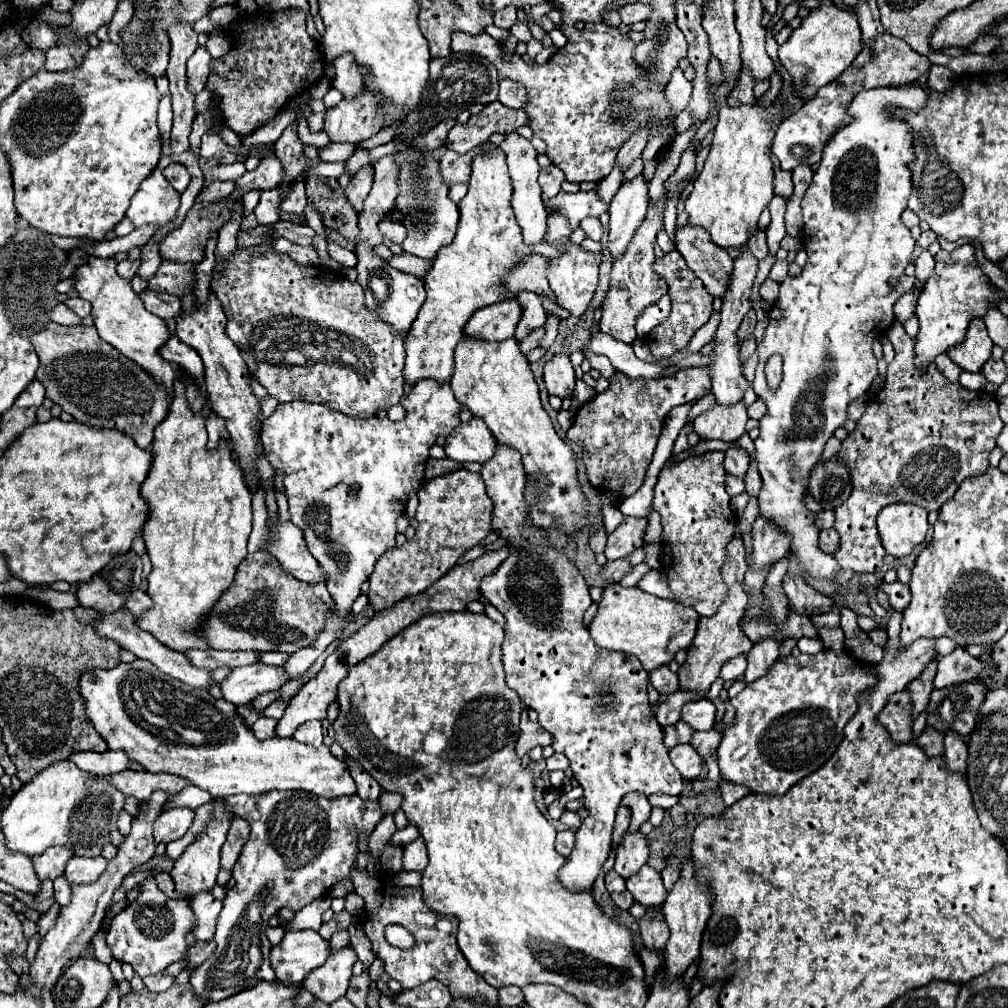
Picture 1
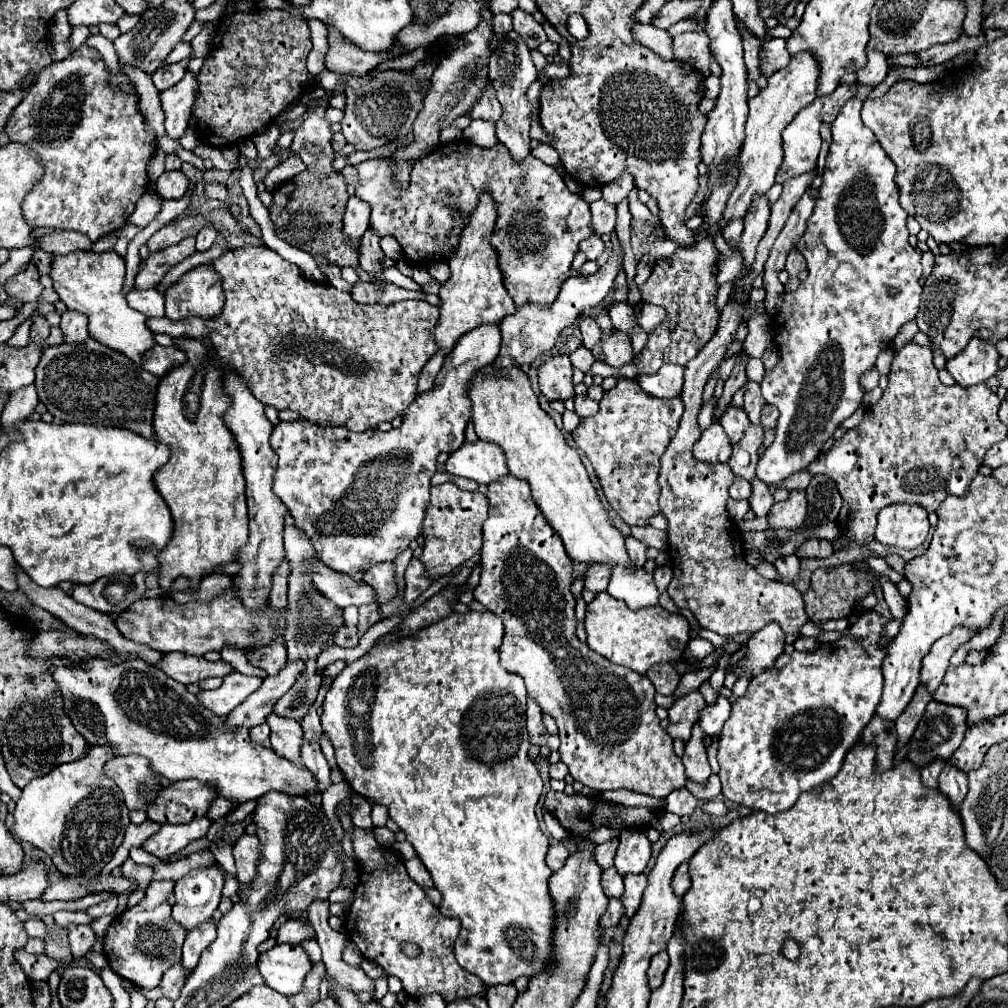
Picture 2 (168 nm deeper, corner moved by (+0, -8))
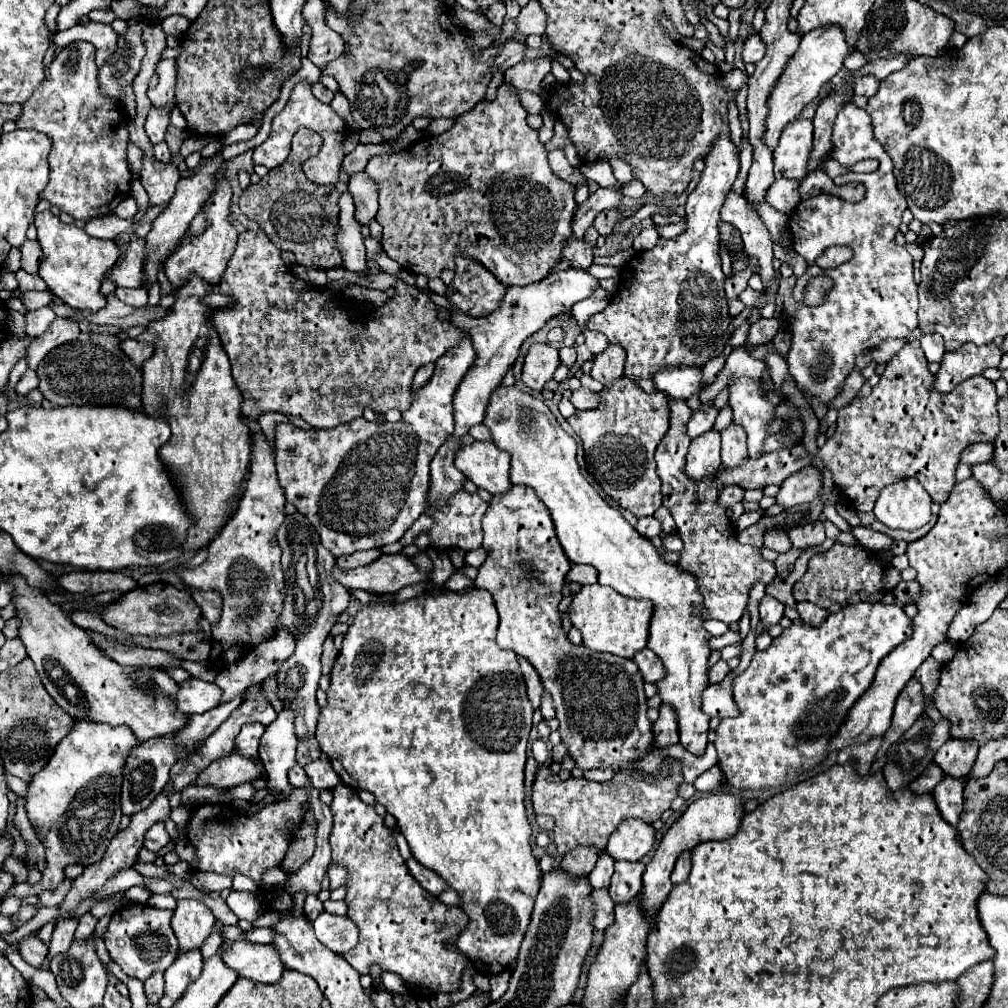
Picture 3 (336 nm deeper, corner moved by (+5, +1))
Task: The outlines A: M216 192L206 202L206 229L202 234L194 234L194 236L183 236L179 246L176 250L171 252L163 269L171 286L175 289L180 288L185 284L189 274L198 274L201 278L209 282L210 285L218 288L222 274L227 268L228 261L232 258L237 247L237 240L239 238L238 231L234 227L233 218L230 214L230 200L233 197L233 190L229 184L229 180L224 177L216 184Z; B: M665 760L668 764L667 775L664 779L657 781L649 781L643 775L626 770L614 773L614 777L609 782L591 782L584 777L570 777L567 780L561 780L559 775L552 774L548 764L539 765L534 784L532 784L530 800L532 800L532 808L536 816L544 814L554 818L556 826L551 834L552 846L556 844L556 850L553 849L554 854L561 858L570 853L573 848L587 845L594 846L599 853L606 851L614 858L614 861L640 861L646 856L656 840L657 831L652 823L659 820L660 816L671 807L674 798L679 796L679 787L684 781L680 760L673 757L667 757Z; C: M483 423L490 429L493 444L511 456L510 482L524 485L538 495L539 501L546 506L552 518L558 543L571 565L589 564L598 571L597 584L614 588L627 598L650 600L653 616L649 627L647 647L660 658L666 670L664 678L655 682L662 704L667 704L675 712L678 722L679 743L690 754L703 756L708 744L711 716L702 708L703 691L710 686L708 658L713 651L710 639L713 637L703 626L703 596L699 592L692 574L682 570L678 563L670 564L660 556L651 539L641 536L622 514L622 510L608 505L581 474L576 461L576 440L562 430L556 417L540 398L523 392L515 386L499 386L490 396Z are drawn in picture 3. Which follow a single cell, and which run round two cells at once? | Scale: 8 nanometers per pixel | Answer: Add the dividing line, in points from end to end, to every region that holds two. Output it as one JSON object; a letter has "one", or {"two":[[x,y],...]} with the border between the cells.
{"A":"one","B":{"two":[[651,824],[639,817],[626,817],[609,834],[605,846],[606,850]]},"C":"one"}

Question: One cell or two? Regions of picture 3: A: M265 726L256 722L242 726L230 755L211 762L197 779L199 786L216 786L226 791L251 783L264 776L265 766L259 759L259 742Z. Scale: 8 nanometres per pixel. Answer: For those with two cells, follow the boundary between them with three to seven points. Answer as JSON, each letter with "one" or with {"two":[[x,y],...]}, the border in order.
{"A":{"two":[[234,750],[245,757],[258,759]]}}

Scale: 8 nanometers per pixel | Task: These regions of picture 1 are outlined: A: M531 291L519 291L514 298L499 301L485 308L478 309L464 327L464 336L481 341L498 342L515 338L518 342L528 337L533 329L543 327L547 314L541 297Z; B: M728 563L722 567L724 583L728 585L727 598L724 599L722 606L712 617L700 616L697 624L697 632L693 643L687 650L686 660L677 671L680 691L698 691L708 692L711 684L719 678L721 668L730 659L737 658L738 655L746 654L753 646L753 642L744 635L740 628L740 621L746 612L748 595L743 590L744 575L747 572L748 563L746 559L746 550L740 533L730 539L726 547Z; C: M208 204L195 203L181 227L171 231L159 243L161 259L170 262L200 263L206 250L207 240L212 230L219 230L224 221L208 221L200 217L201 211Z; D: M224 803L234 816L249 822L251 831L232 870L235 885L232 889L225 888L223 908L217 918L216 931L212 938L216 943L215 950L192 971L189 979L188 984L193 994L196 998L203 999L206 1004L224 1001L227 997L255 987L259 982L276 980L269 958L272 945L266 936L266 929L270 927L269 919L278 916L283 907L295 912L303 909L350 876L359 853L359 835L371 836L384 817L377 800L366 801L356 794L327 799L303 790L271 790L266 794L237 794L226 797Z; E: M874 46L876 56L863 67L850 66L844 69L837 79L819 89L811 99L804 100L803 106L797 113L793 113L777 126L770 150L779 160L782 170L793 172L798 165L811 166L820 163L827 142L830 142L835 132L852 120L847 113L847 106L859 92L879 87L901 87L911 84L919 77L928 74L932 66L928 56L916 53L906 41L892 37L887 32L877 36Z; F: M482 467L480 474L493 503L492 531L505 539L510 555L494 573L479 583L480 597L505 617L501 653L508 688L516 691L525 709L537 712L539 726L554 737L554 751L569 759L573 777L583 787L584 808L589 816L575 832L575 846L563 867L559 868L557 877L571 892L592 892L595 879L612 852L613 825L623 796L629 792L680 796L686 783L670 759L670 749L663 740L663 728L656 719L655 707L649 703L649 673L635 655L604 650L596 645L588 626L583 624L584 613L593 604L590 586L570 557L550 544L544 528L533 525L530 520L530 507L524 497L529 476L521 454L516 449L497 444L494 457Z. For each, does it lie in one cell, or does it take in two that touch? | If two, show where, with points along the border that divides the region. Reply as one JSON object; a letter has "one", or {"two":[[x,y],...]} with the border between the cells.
{"A":{"two":[[514,298],[521,311],[514,331],[514,337]]},"B":"one","C":"one","D":"one","E":"one","F":"one"}

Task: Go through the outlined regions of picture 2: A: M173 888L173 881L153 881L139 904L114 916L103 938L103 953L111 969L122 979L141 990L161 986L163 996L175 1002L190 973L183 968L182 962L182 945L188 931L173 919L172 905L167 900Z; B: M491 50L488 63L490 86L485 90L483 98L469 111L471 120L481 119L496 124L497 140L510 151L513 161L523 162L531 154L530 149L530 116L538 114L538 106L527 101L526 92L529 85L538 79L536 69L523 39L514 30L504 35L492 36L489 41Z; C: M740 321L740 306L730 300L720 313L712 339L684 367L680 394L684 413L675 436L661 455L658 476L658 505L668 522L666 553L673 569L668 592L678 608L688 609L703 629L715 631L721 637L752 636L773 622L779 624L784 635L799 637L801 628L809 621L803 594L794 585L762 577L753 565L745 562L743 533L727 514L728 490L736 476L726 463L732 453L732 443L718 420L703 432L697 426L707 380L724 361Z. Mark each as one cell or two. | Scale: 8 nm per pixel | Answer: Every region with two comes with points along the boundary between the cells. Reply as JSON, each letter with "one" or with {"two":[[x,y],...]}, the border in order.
{"A":{"two":[[181,962],[176,962],[160,978],[160,985]]},"B":{"two":[[490,86],[493,88],[495,97],[502,108],[501,117],[495,123]]},"C":{"two":[[701,432],[692,445],[692,454],[698,460],[725,463]]}}

